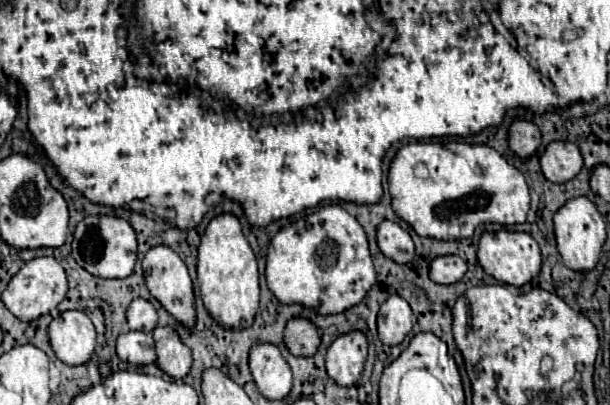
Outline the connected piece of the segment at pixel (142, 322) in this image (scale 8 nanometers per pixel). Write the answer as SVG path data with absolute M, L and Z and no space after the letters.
M134 299L126 311L126 317L128 317L130 329L136 329L136 331L152 331L158 325L156 309L146 299Z

